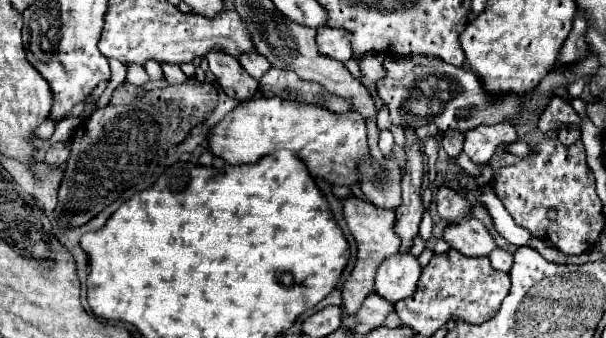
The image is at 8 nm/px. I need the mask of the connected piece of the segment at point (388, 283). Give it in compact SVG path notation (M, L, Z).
M398 253L378 267L376 273L376 293L386 297L388 301L400 301L414 293L418 277L420 277L420 263L412 253Z

